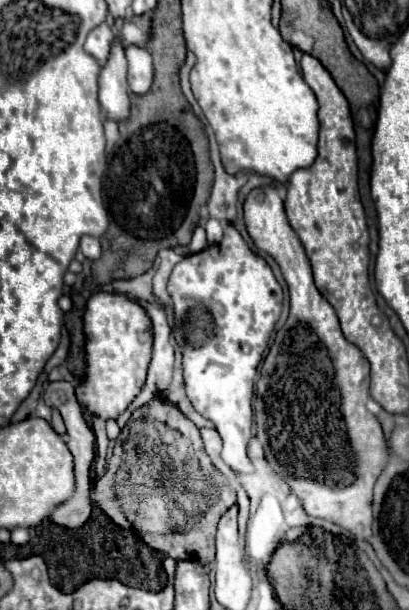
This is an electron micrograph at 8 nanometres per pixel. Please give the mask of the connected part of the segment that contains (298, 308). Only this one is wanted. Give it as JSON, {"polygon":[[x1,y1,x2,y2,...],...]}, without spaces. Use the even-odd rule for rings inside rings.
{"polygon":[[261,187,251,191,243,205,243,211,245,227,253,245,259,251,269,253,277,261,291,299,289,319,283,329,279,329,275,343,263,361,261,377,257,383,257,399,253,403,257,439,265,449,267,463,287,481,291,491,301,499,307,515,321,517,351,531,359,539,367,539,369,525,373,521,373,485,389,459,389,449,381,425,377,417,365,407,369,399,369,361,353,343,343,337,333,307,317,291,311,275,311,265,307,261,307,255,303,253,303,245,297,233,287,221,283,201,279,199,277,189]]}

